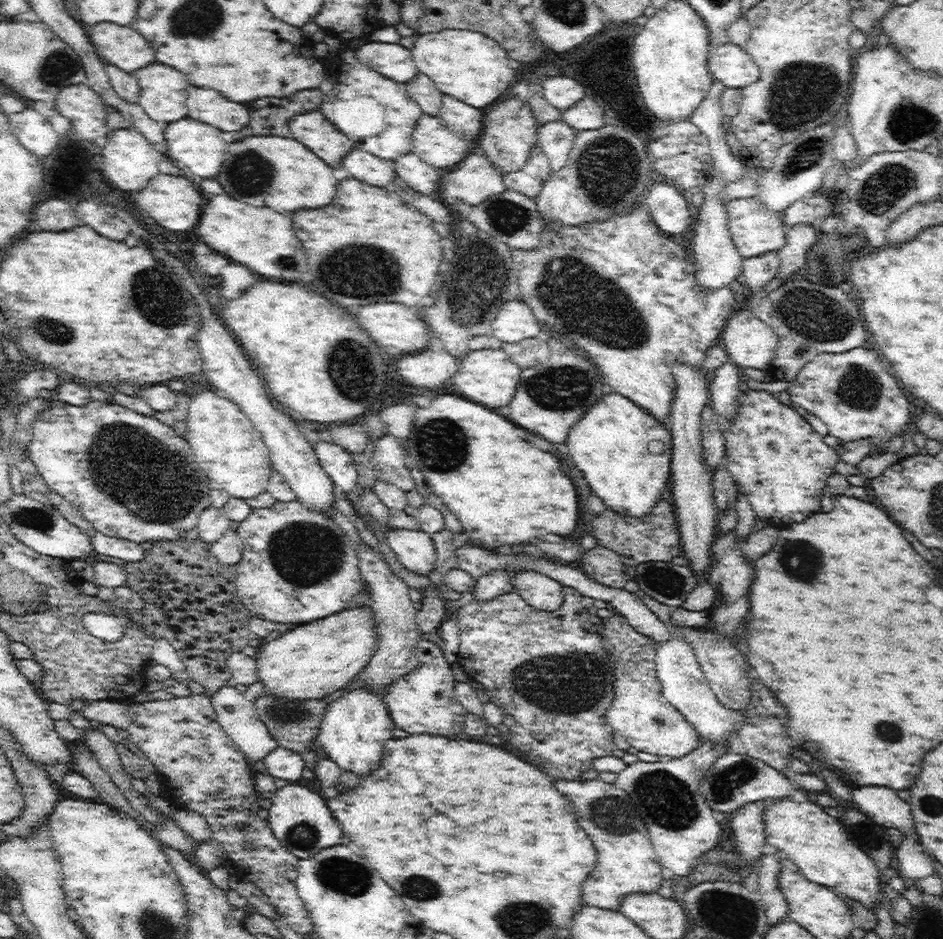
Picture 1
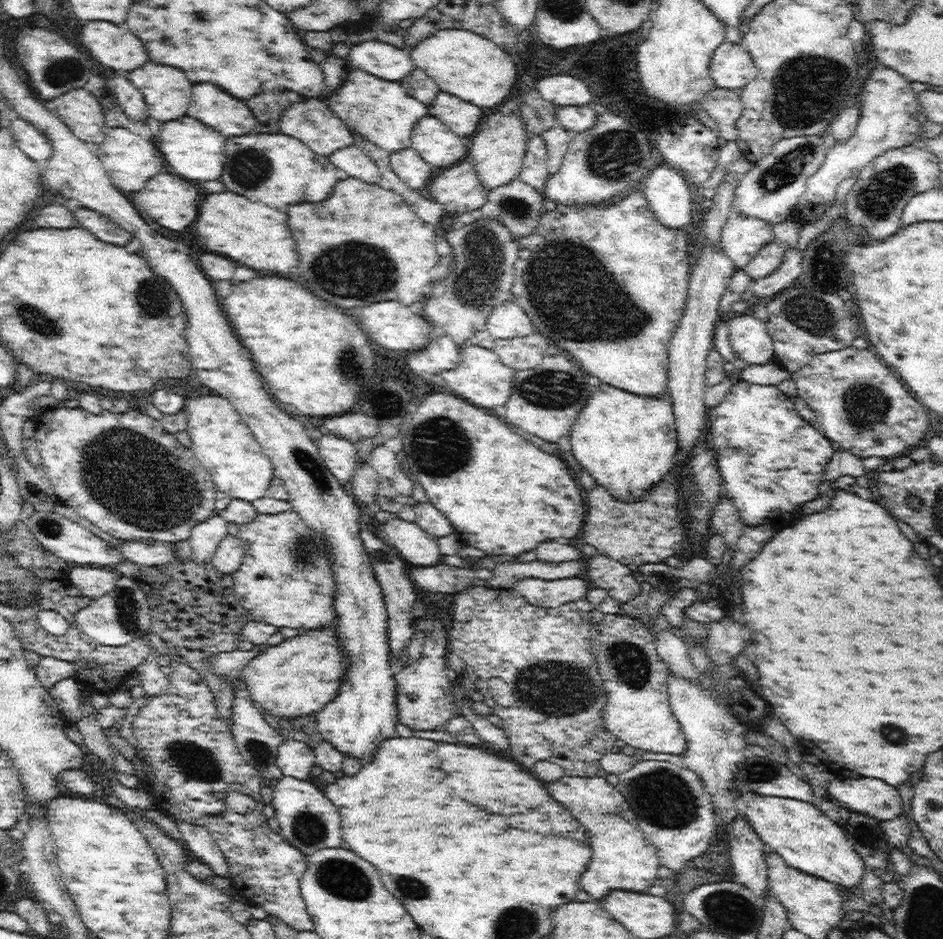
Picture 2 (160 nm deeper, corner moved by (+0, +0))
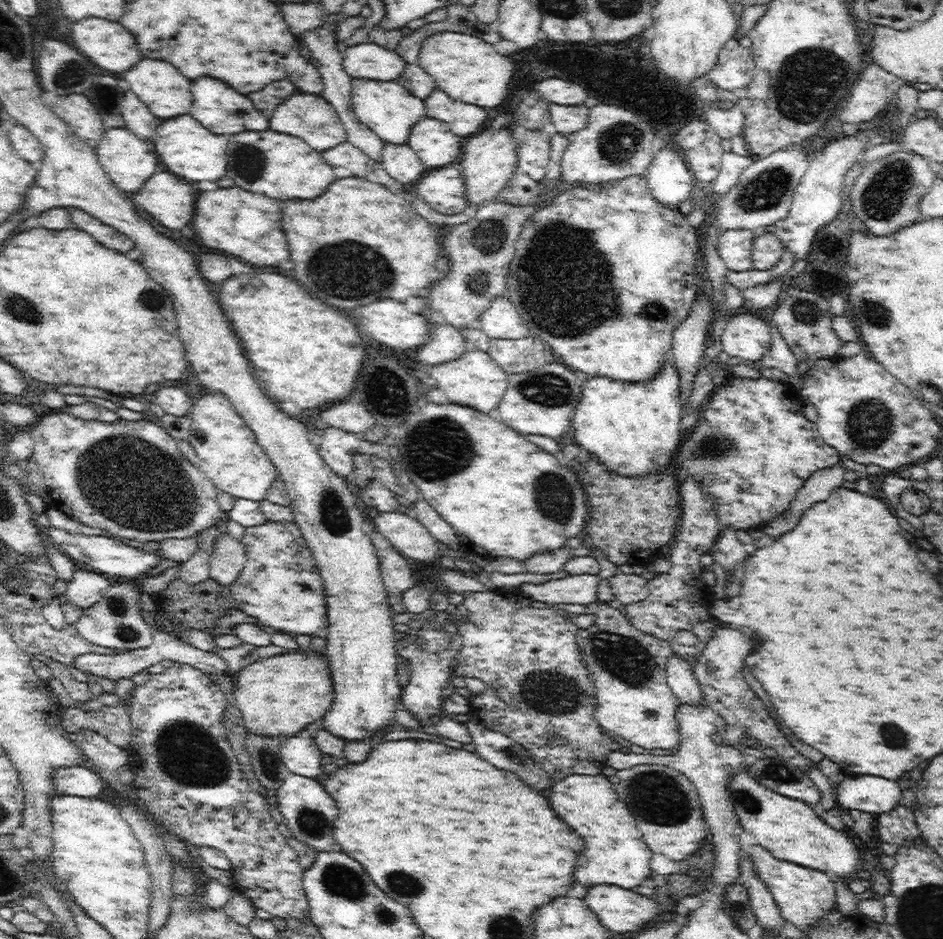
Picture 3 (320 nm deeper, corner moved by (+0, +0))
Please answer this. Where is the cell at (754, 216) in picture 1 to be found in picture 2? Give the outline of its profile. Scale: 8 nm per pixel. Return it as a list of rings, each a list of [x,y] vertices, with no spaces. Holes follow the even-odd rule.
[[[739,211],[732,212],[728,220],[726,220],[726,224],[722,226],[721,248],[726,253],[726,256],[732,259],[738,269],[748,265],[752,258],[756,256],[755,254],[758,254],[758,251],[763,246],[772,241],[775,241],[775,236],[773,225],[770,222],[760,220],[759,218],[752,218],[751,216],[742,216]]]

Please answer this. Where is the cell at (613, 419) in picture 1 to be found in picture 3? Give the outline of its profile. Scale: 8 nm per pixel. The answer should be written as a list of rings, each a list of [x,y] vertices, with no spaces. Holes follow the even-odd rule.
[[[669,357],[663,362],[659,373],[644,382],[615,381],[600,375],[583,382],[578,406],[571,417],[571,426],[574,427],[576,444],[584,447],[590,456],[598,458],[602,466],[606,467],[609,472],[618,476],[636,478],[636,476],[648,476],[652,472],[658,472],[660,467],[670,465],[676,460],[681,448],[681,412],[680,375]]]

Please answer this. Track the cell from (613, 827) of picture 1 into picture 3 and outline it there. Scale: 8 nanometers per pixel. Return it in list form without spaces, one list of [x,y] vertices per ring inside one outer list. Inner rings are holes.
[[[570,774],[565,779],[554,782],[556,788],[552,796],[552,808],[570,824],[586,842],[584,854],[576,862],[576,878],[584,886],[590,884],[618,885],[625,889],[642,884],[650,876],[650,858],[653,852],[648,850],[642,834],[638,830],[635,818],[626,803],[618,796],[603,774]]]

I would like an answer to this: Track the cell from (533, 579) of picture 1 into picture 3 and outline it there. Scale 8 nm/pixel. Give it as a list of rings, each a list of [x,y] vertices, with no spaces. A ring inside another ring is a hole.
[[[595,574],[566,575],[544,584],[522,584],[517,586],[526,597],[548,604],[583,604],[598,602],[598,585],[601,577]]]

